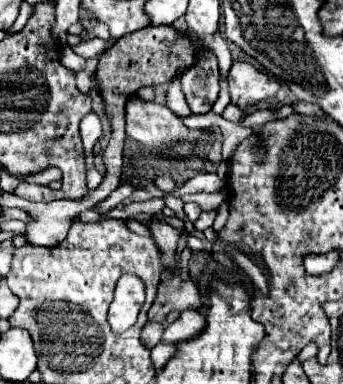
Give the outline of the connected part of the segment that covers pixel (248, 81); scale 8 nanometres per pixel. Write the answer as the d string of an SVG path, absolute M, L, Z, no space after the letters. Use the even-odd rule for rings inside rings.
M235 63L229 71L231 103L235 103L241 109L271 99L279 88L280 84L277 81L269 79L249 63Z

